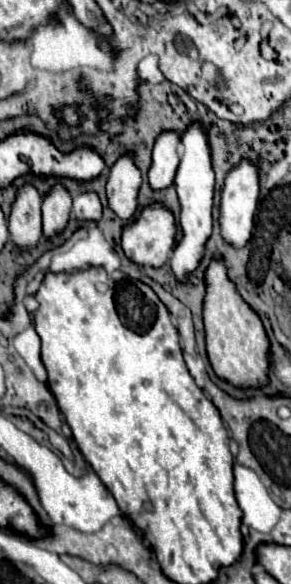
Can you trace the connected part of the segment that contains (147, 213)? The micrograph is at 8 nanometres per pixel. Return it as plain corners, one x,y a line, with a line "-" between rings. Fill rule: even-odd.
151,202
143,206
137,212
137,216
123,226
121,246
125,256
141,266
163,266
171,256
175,240
177,240
177,220
173,212
163,202

